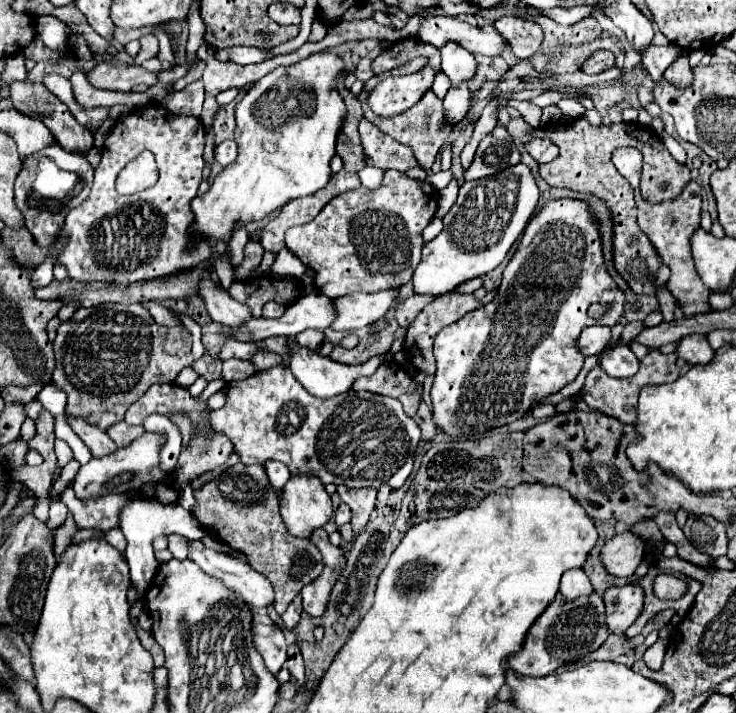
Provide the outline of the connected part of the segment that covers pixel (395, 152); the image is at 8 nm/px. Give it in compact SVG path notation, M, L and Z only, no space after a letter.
M361 119L359 135L361 135L365 163L369 167L407 171L407 169L419 165L411 147L397 143L393 137L379 131L379 127L375 127L367 119Z

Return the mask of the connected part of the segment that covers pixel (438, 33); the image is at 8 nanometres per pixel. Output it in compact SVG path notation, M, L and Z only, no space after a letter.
M425 17L419 25L417 37L423 43L429 43L437 49L443 47L443 43L455 41L463 49L471 51L473 55L501 55L501 49L505 45L505 39L497 33L495 27L473 27L469 23L459 21L457 17Z

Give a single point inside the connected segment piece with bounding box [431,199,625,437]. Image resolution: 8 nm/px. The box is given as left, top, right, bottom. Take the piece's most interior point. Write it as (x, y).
(532, 326)

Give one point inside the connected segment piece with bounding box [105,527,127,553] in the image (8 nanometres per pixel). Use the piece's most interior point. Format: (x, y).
(115, 538)

